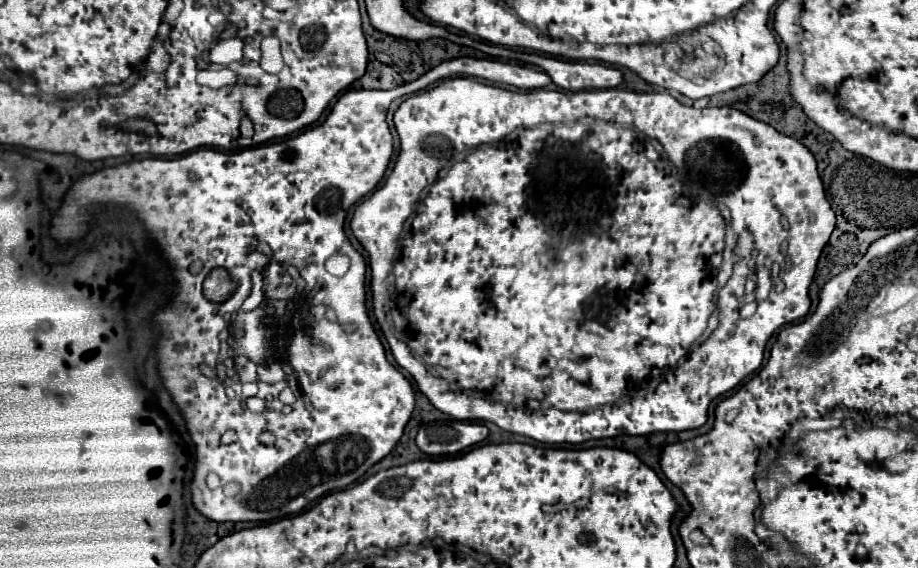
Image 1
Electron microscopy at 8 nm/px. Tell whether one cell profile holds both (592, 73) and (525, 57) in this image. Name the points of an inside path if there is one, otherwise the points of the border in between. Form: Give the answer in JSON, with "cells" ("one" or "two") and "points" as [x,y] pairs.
{"cells":"one","points":[[574,68]]}

